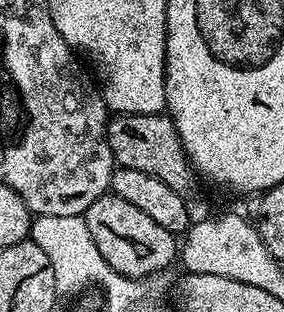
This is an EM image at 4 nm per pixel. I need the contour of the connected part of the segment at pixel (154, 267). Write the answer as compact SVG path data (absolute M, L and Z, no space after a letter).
M108 194L97 198L93 206L82 215L85 226L89 226L89 234L93 234L93 246L101 250L101 258L117 274L127 276L131 280L142 281L151 278L154 272L163 272L177 260L176 233L165 230L165 226L157 226L145 210L137 210L125 198Z

